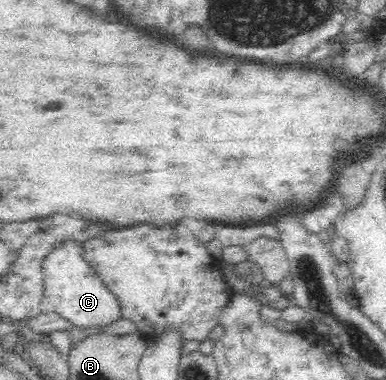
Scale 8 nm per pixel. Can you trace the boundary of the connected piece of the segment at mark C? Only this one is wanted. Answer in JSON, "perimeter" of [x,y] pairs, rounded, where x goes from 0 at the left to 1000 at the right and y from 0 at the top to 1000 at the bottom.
{"perimeter":[[[166,637],[111,687],[114,792],[192,861],[267,874],[316,834],[311,789],[288,758],[210,682],[202,637]]]}

